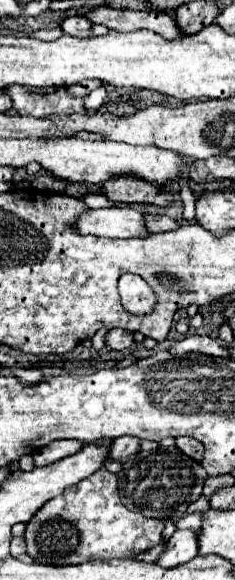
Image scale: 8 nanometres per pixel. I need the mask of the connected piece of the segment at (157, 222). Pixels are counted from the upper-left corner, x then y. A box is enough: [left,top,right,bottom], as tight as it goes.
[143,215,179,233]

